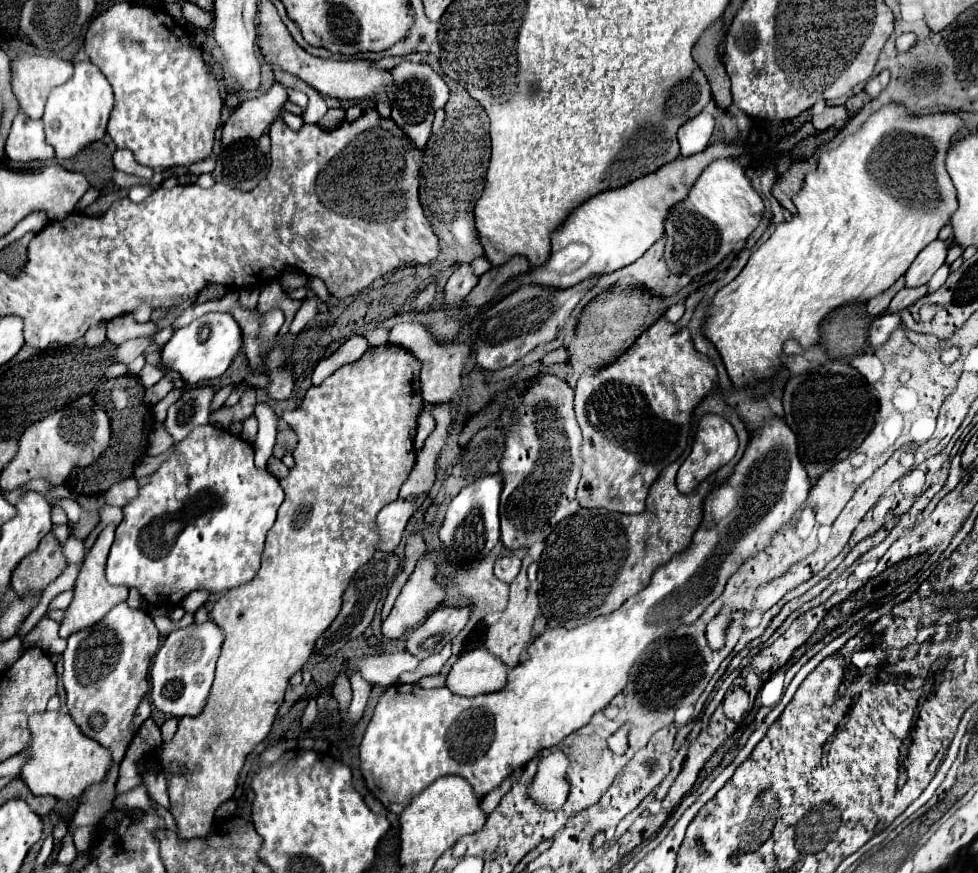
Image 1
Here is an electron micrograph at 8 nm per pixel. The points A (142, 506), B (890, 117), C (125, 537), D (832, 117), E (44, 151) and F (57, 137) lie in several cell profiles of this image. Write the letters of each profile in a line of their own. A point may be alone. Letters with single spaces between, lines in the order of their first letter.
A C
B
D
E
F

